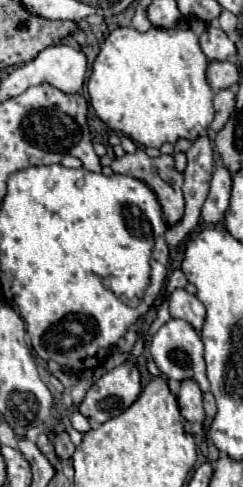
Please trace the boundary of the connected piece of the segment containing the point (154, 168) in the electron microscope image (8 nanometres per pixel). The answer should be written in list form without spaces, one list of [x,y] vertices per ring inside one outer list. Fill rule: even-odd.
[[[138,148],[134,154],[124,154],[112,162],[114,174],[124,174],[130,178],[142,180],[150,186],[162,206],[164,220],[168,226],[174,226],[184,214],[182,198],[182,174],[174,170],[174,158],[162,154],[160,158],[146,156],[144,148]]]

